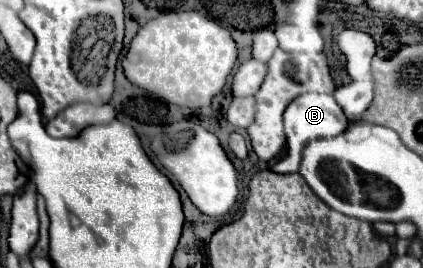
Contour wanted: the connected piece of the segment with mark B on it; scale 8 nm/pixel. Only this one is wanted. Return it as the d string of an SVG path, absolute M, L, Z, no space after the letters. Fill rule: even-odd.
M302 94L290 102L284 112L284 132L288 140L288 158L280 159L271 170L279 174L298 172L298 162L302 154L302 146L314 138L338 136L342 130L348 128L348 118L344 116L342 108L334 102L330 94Z

